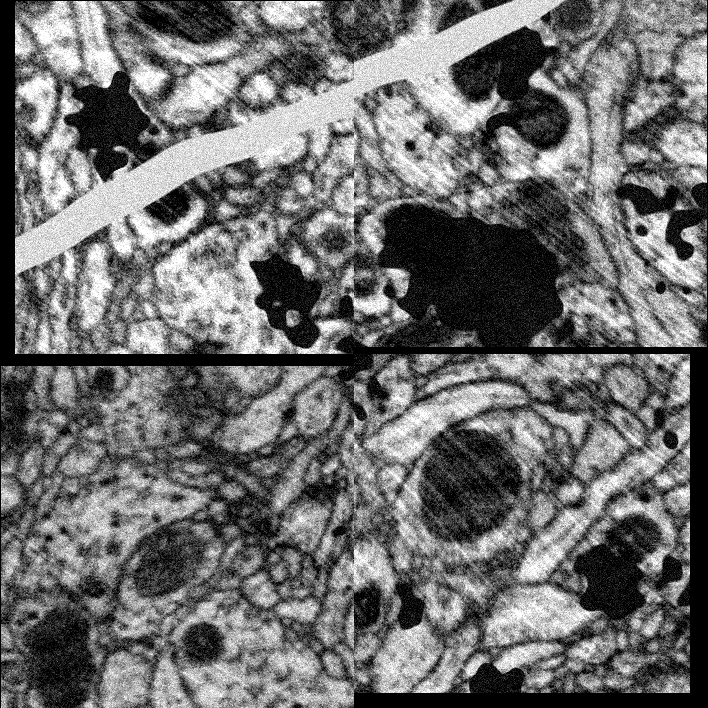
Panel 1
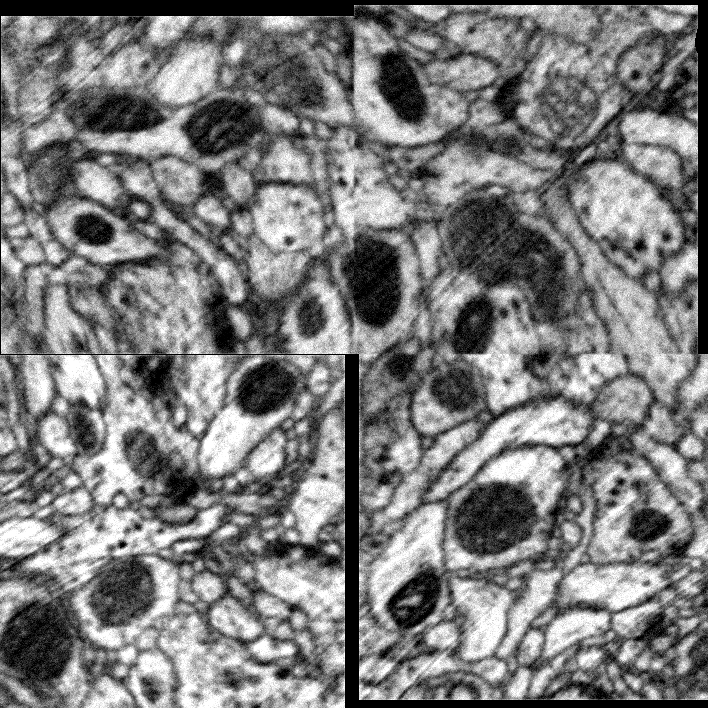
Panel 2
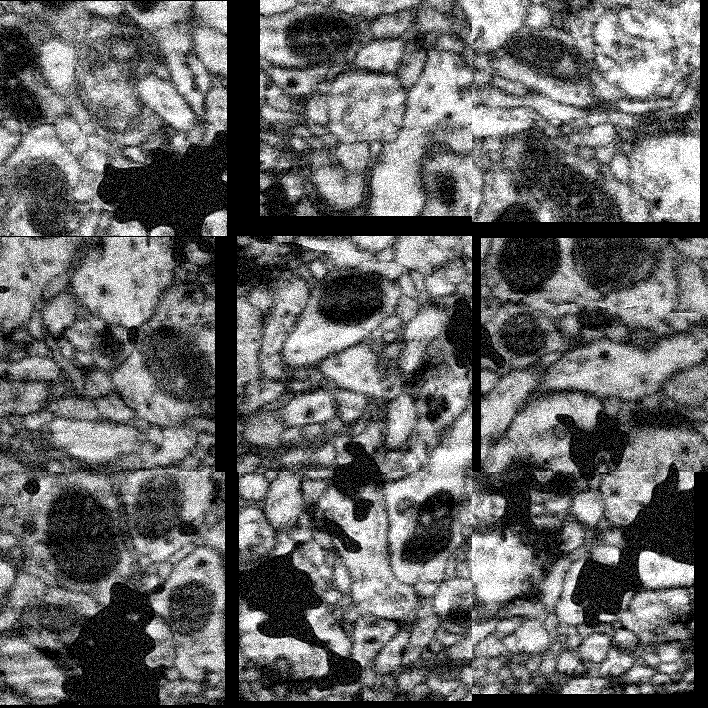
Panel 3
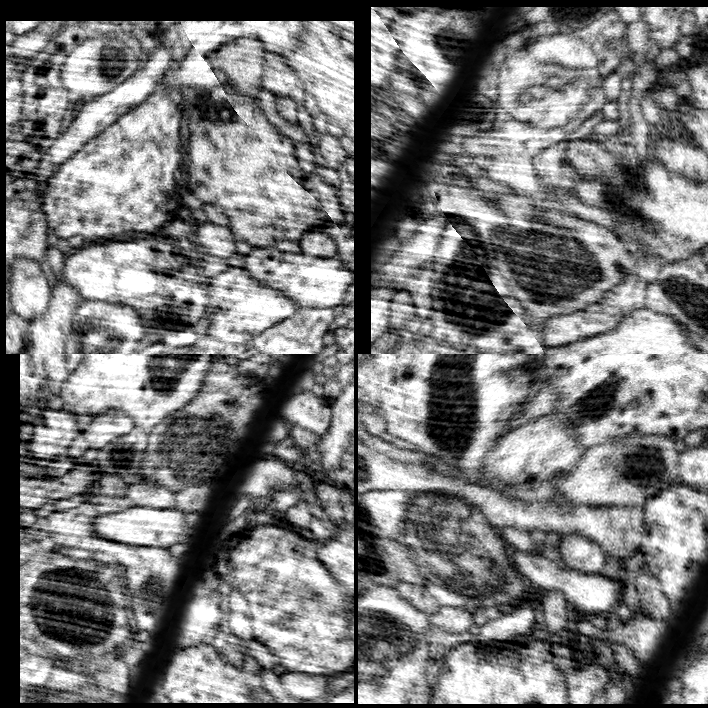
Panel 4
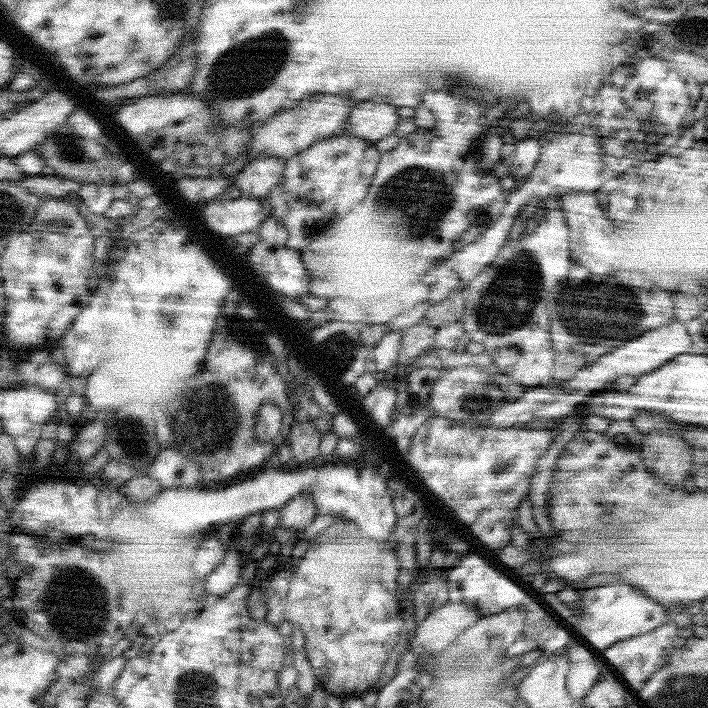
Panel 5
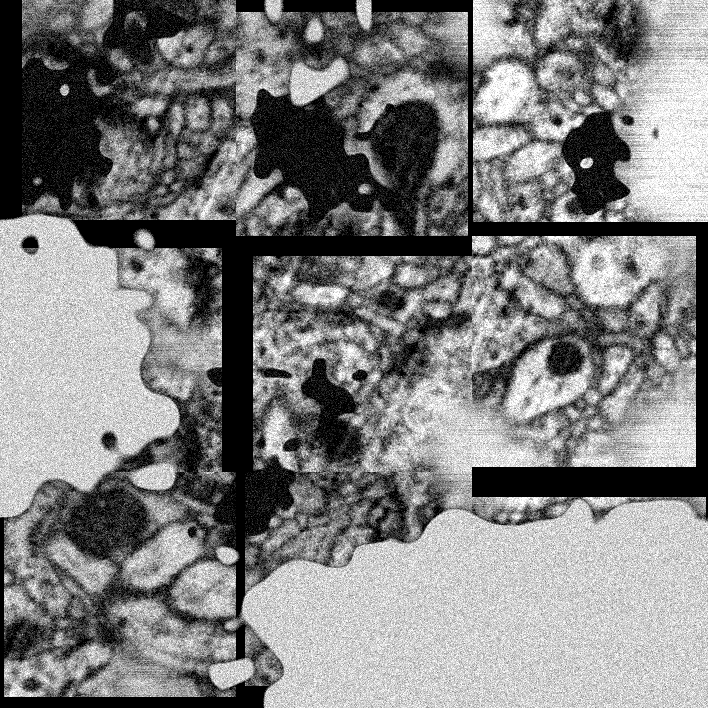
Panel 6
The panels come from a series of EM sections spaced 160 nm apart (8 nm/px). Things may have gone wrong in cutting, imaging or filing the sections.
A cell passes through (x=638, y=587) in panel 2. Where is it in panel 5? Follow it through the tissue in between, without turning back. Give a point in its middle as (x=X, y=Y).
(x=684, y=580)

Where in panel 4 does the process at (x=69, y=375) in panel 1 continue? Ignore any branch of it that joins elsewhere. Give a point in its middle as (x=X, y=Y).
(x=106, y=428)

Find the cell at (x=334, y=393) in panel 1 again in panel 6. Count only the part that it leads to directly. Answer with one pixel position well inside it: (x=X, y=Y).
(x=597, y=459)

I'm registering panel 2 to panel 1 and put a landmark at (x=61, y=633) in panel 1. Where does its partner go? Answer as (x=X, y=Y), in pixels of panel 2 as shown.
(x=36, y=654)

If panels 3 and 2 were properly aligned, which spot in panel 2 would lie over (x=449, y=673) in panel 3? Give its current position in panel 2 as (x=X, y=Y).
(x=461, y=694)

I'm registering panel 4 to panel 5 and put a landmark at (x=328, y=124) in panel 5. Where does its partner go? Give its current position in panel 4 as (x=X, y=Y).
(x=673, y=457)

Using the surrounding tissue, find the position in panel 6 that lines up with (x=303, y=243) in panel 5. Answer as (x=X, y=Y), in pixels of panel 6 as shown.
(x=512, y=263)

